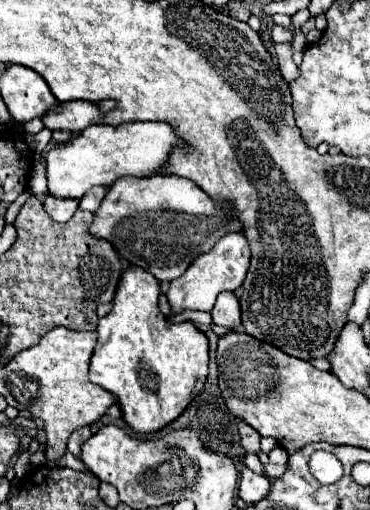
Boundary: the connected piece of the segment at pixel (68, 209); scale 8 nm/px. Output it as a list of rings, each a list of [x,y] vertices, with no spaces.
[[[46,196],[44,210],[46,214],[56,222],[66,222],[78,208],[78,200],[58,200],[52,196]]]

